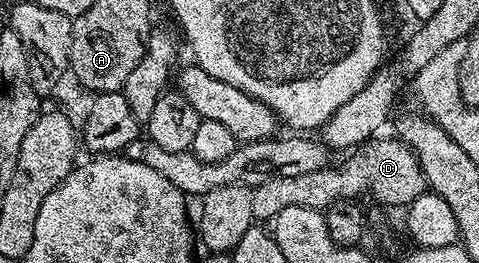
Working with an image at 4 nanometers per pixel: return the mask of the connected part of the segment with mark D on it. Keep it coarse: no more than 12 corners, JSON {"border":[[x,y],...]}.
{"border":[[375,137],[342,163],[253,187],[255,219],[325,211],[371,194],[405,208],[427,193],[416,156]]}

